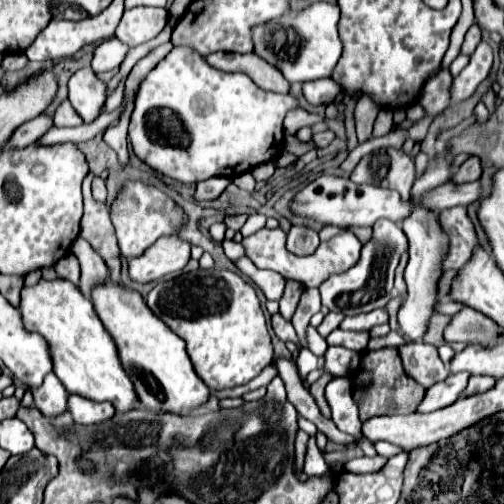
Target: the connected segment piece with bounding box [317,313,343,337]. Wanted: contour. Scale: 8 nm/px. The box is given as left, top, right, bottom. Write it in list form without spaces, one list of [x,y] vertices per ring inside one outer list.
[[[327,313],[325,319],[323,319],[323,323],[317,327],[317,331],[319,331],[323,337],[327,337],[333,329],[339,327],[341,321],[343,321],[343,315],[341,315],[341,313]]]

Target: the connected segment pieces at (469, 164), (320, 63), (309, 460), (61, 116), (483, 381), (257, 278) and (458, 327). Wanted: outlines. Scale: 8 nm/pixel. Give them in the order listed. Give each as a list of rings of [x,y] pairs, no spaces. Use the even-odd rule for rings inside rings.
[[[469,157],[461,167],[459,171],[455,173],[455,183],[469,183],[469,181],[477,181],[483,173],[483,167],[481,167],[481,159],[479,157]]]
[[[325,1],[313,3],[311,7],[293,13],[293,17],[283,15],[283,19],[275,19],[275,23],[255,27],[255,53],[267,59],[271,65],[279,67],[289,83],[305,83],[331,77],[335,63],[343,53],[343,43],[337,31],[339,19],[339,7]]]
[[[311,437],[309,445],[307,445],[307,457],[305,457],[305,475],[307,477],[319,477],[319,475],[323,475],[327,471],[329,471],[329,467],[327,467],[327,463],[323,459],[323,453],[317,447],[315,437]]]
[[[63,101],[57,107],[57,113],[55,113],[53,121],[55,121],[57,127],[77,127],[77,125],[83,125],[83,119],[75,113],[75,109],[71,107],[69,101]]]
[[[473,375],[473,377],[469,377],[469,385],[461,393],[461,397],[471,397],[471,395],[477,395],[477,393],[485,393],[491,387],[495,387],[495,379],[485,377],[485,375],[479,375],[479,377]]]
[[[241,257],[239,261],[235,261],[235,265],[241,269],[241,273],[245,273],[261,289],[267,300],[279,301],[281,299],[285,288],[285,279],[279,273],[259,269],[247,257]]]
[[[465,307],[459,311],[445,329],[445,341],[457,343],[483,343],[495,345],[499,341],[499,325],[491,323],[479,311]]]

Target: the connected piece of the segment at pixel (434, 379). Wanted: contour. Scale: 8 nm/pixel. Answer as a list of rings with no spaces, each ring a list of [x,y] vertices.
[[[425,343],[405,345],[405,347],[399,347],[399,353],[401,353],[407,375],[413,377],[425,389],[449,377],[445,363],[437,355],[437,347],[429,343],[427,345]]]

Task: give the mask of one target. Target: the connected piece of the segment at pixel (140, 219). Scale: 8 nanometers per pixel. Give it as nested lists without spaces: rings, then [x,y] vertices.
[[[127,181],[107,209],[119,251],[127,259],[141,255],[163,235],[179,235],[179,231],[187,225],[187,213],[183,211],[183,207],[179,207],[167,193],[145,181]]]

